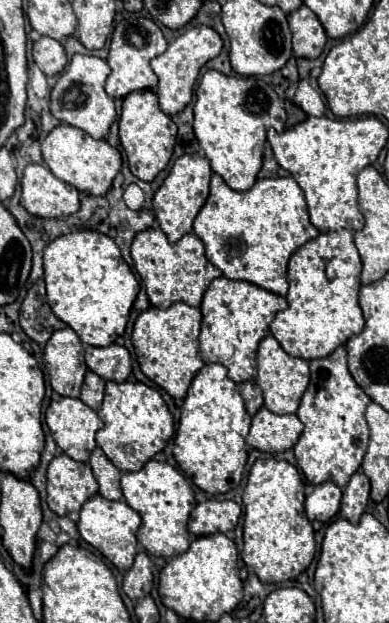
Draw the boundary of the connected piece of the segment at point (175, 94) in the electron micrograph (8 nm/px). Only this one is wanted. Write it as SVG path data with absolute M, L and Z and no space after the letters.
M198 25L198 27L192 27L188 31L184 31L180 37L176 37L168 49L154 57L150 61L152 65L152 71L158 75L158 99L160 99L160 109L166 113L166 115L176 115L180 113L192 99L192 91L194 91L194 83L196 83L196 77L200 73L200 69L214 57L218 57L222 51L222 39L220 35L206 27L206 25Z

